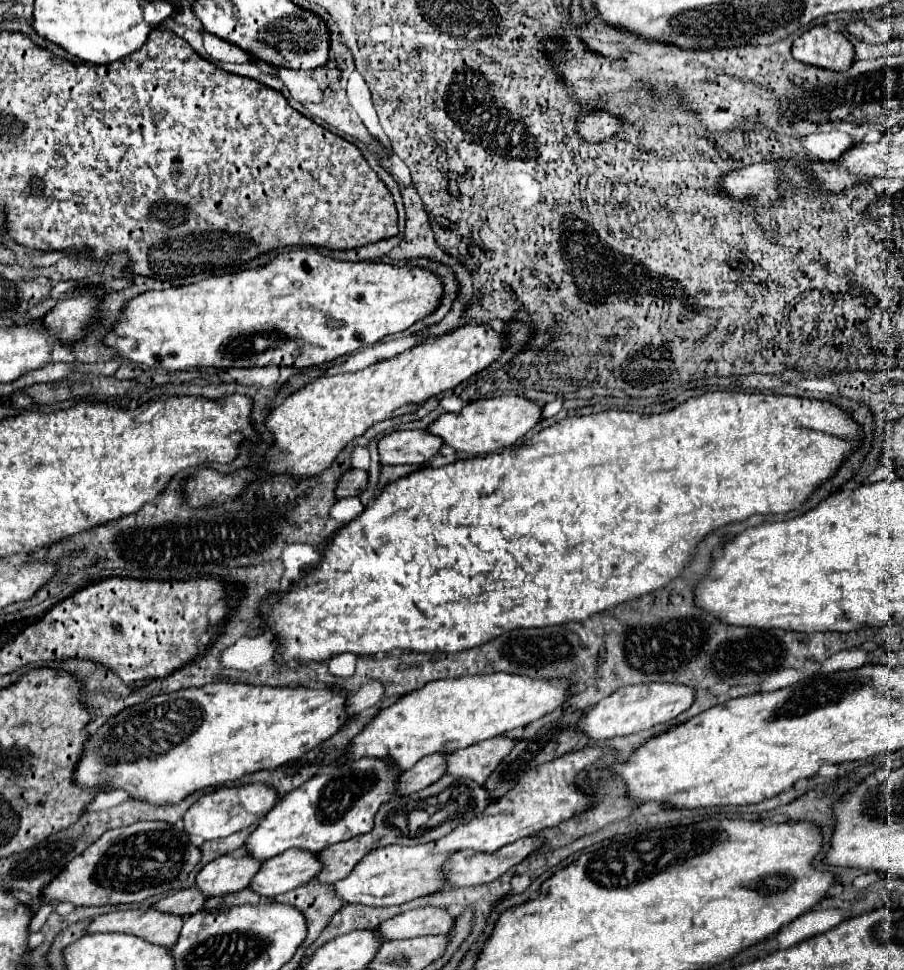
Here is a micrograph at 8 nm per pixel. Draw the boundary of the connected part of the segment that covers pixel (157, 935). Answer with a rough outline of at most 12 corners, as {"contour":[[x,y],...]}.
{"contour":[[157,909],[95,917],[89,933],[131,933],[171,949],[183,917]]}

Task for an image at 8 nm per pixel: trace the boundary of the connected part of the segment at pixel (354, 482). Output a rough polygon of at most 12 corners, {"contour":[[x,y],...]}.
{"contour":[[351,469],[339,479],[339,499],[359,495],[367,487],[367,471]]}

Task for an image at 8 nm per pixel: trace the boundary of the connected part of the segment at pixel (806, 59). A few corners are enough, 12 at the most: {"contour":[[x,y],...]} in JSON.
{"contour":[[825,25],[793,41],[793,59],[847,71],[853,45]]}

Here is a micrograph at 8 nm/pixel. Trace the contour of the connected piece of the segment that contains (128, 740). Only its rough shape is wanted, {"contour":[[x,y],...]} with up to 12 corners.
{"contour":[[211,683],[137,703],[77,785],[179,803],[299,759],[333,689]]}

